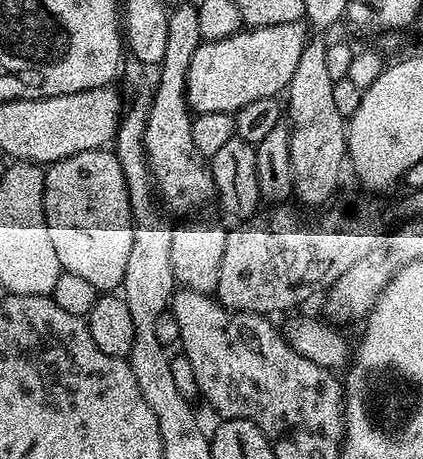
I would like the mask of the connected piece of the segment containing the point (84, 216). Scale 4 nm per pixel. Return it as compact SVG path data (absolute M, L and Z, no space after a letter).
M111 149L78 152L60 162L51 163L44 171L44 210L51 243L58 252L61 271L82 276L98 292L112 292L123 283L130 248L134 244L132 209L128 199L128 185L122 164Z

